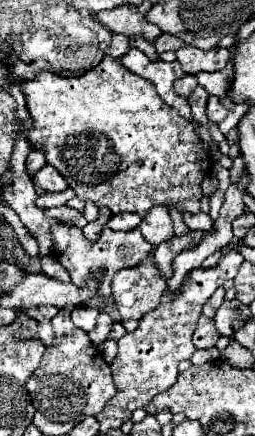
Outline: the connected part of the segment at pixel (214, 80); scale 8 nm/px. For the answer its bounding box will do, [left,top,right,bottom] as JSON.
[196,61,234,97]

